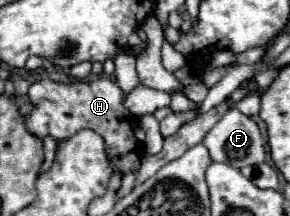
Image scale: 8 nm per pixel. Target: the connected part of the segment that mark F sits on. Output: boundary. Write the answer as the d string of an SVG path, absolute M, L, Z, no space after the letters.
M231 108L203 140L213 162L245 168L265 162L265 144L259 126L237 108Z

